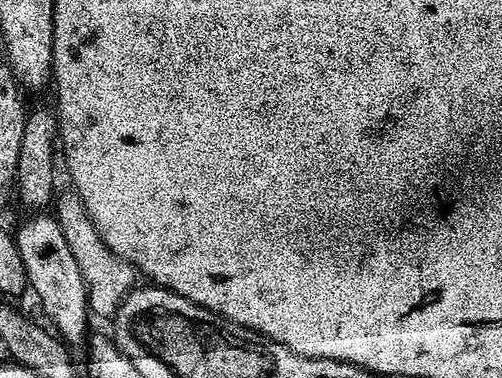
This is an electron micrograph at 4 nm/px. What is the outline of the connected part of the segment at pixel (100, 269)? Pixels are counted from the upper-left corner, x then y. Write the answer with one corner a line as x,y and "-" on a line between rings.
68,194
59,204
57,211
59,225
63,228
65,242
69,242
69,250
73,252
73,258
83,275
83,282
87,287
87,299
92,313
99,316
114,317
116,308
119,307
123,297
136,287
137,272
127,260
121,260
113,255
105,246
105,242
99,237
91,219
83,208
82,200

